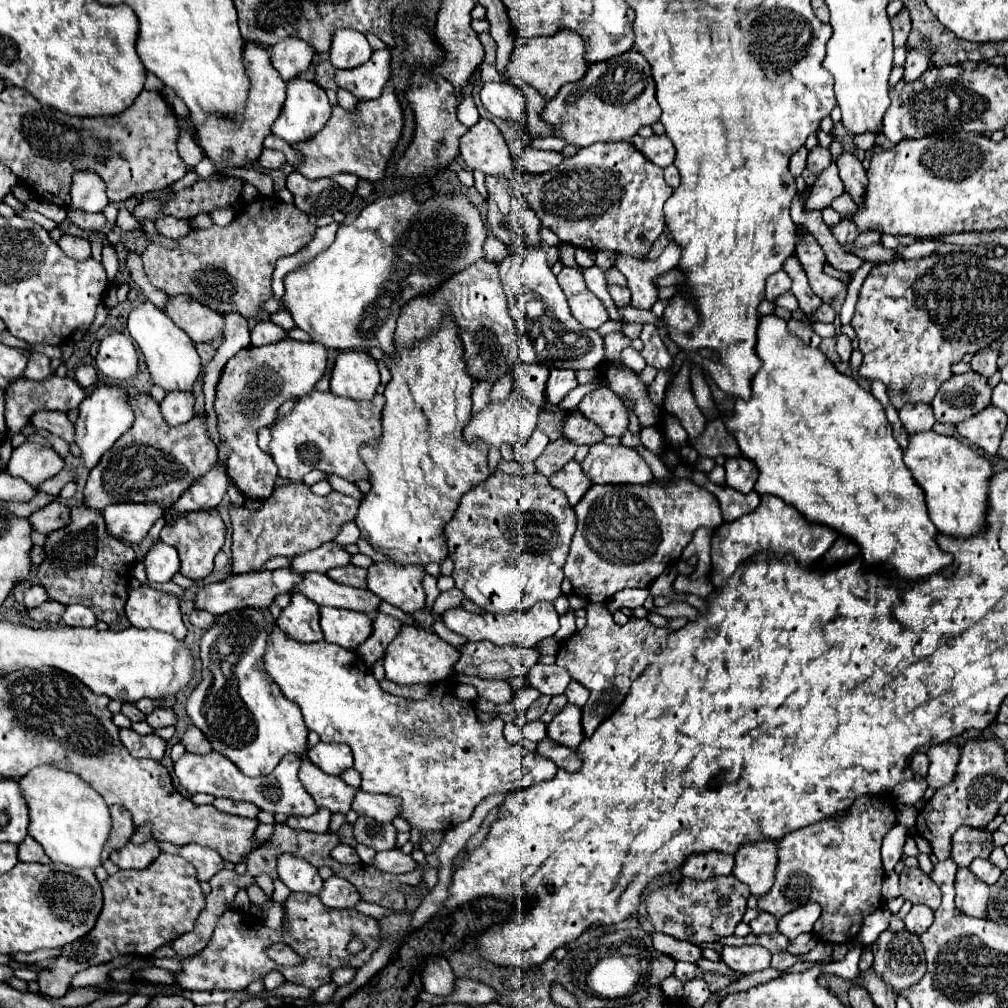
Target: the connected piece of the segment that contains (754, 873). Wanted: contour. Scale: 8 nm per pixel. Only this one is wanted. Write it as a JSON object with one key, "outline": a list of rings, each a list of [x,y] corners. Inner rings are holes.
{"outline":[[[771,840],[749,842],[735,854],[733,874],[749,886],[753,896],[763,896],[773,886],[777,868],[777,844]]]}

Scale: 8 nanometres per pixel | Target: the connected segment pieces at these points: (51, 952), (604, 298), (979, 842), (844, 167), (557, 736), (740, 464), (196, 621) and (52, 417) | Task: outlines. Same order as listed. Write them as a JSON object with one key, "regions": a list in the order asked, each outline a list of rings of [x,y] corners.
{"regions":[[[[63,948],[41,949],[29,954],[25,953],[12,954],[11,957],[14,959],[14,961],[18,963],[33,964],[46,959],[55,959],[57,958],[57,956],[59,956],[59,954],[61,954],[61,950],[63,950]]],[[[595,264],[588,268],[583,276],[589,290],[603,302],[607,312],[609,312],[609,320],[619,322],[621,320],[621,314],[619,314],[619,308],[615,306],[607,290],[604,271]]],[[[959,828],[953,836],[951,858],[955,858],[957,866],[969,866],[975,858],[989,858],[993,848],[993,836],[987,828]]],[[[843,152],[837,166],[839,166],[839,178],[845,184],[845,190],[849,192],[851,200],[855,204],[861,204],[861,196],[865,196],[867,188],[867,176],[863,164],[855,156]]],[[[567,704],[555,718],[553,722],[547,724],[547,736],[563,746],[577,748],[579,742],[585,738],[583,728],[581,728],[581,708]]],[[[743,456],[729,458],[725,462],[725,482],[727,482],[727,486],[737,488],[739,492],[753,490],[757,476],[759,474],[757,474],[757,468],[753,466],[753,462],[749,462]]],[[[195,608],[195,610],[191,612],[191,616],[189,616],[189,622],[191,622],[193,626],[197,626],[197,628],[209,628],[209,626],[213,624],[213,614]]],[[[37,412],[31,418],[31,424],[35,428],[43,428],[43,430],[63,438],[65,442],[73,442],[75,426],[73,426],[73,422],[69,422],[69,418],[65,420],[65,412]]]]}

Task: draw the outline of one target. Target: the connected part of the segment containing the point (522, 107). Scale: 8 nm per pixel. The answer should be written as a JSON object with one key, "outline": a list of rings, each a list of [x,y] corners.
{"outline":[[[485,82],[481,88],[483,108],[503,120],[519,120],[526,114],[526,98],[521,90],[509,82]]]}

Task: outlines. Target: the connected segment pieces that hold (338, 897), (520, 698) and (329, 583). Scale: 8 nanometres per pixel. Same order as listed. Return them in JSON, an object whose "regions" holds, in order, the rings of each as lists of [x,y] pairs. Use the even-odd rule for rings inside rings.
{"regions":[[[[331,876],[329,880],[325,880],[319,898],[329,908],[345,908],[345,910],[349,910],[359,902],[359,892],[345,878]]],[[[532,687],[522,689],[519,693],[518,690],[516,690],[512,702],[517,713],[517,718],[525,718],[527,709],[540,695],[541,693]]],[[[317,572],[303,574],[303,580],[295,590],[303,592],[319,606],[347,608],[347,610],[355,610],[363,614],[379,612],[379,604],[381,604],[381,598],[373,594],[371,590],[343,586],[333,582],[327,574],[317,574]]]]}

